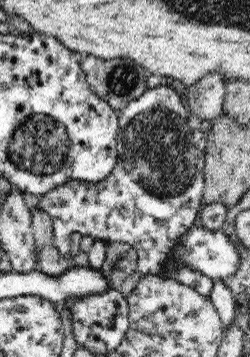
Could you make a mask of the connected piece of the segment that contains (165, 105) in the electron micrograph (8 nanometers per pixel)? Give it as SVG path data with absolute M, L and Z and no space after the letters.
M164 81L164 84L147 88L140 98L131 100L128 106L118 113L118 118L118 161L108 176L97 183L72 179L39 198L39 208L49 214L53 223L54 247L65 260L68 260L68 243L73 232L80 232L83 236L90 236L106 244L127 243L134 248L137 255L137 270L143 275L162 275L194 288L200 295L209 296L214 280L173 258L180 252L182 236L186 236L195 227L198 213L204 206L207 133L202 131L201 122L198 122L199 117L186 107L184 97L178 95Z

